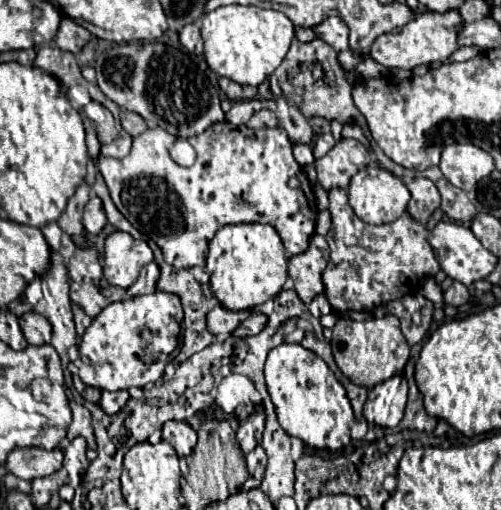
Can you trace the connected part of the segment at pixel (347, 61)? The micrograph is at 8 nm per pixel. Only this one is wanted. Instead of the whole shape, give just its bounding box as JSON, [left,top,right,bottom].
[339,51,361,71]

